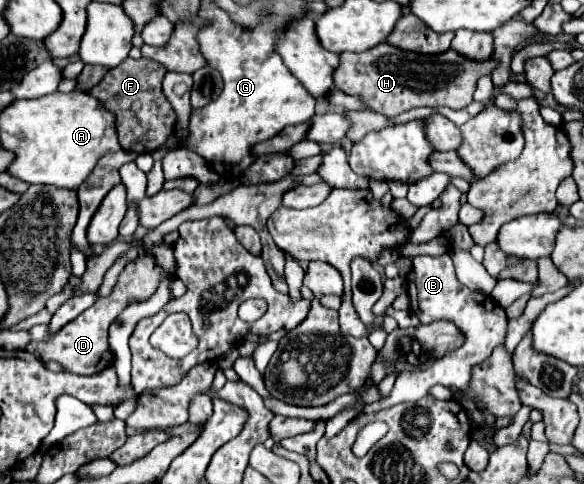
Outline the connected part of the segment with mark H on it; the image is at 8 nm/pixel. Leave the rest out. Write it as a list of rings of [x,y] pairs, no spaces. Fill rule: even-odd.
[[[380,43],[362,53],[340,53],[338,59],[338,67],[332,75],[334,87],[360,97],[370,111],[386,117],[398,117],[416,107],[464,109],[472,103],[476,79],[494,69],[492,59],[486,59],[484,63],[468,63],[468,59],[460,59],[452,49],[440,55],[418,55],[398,51],[398,47],[388,43]]]

